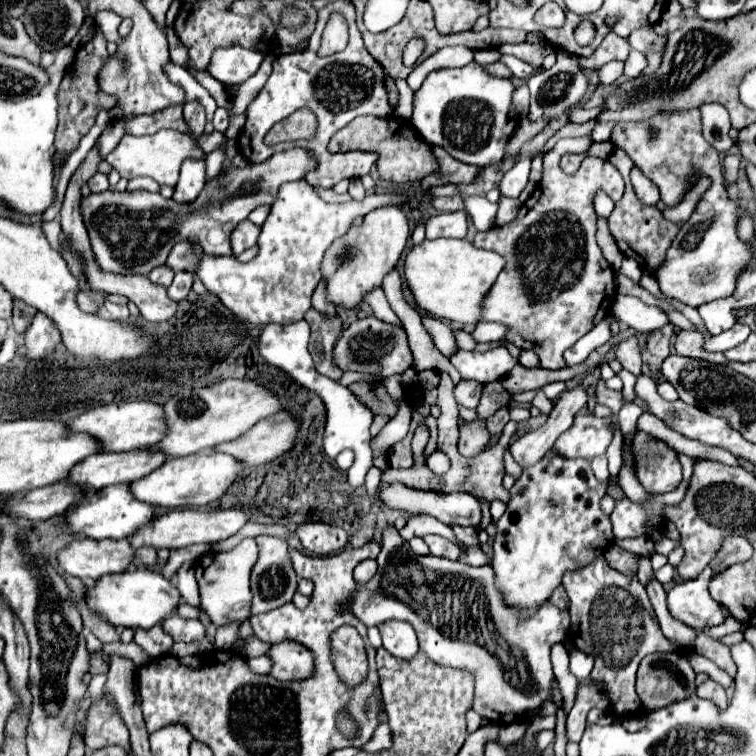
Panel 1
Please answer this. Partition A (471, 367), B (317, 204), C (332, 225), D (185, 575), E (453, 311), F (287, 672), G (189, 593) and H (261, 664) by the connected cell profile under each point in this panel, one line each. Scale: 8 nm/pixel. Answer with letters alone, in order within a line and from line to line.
A
B C
D G
E
F
H

